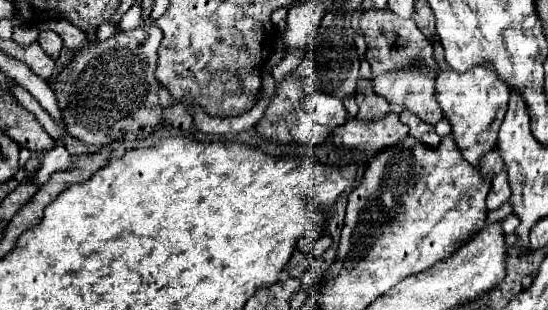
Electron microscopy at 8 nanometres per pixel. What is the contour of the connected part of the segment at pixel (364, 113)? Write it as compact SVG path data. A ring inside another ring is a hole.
M359 81L355 101L359 105L359 119L379 119L379 115L391 113L391 105L373 93L371 81Z

